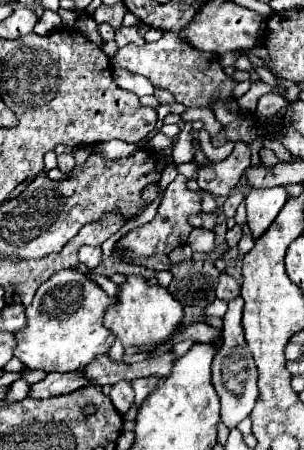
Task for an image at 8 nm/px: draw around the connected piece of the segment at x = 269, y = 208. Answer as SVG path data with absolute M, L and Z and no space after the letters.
M284 187L274 189L252 189L246 197L246 211L248 211L248 227L252 231L252 239L256 241L266 233L266 229L274 223L280 209L288 201Z

